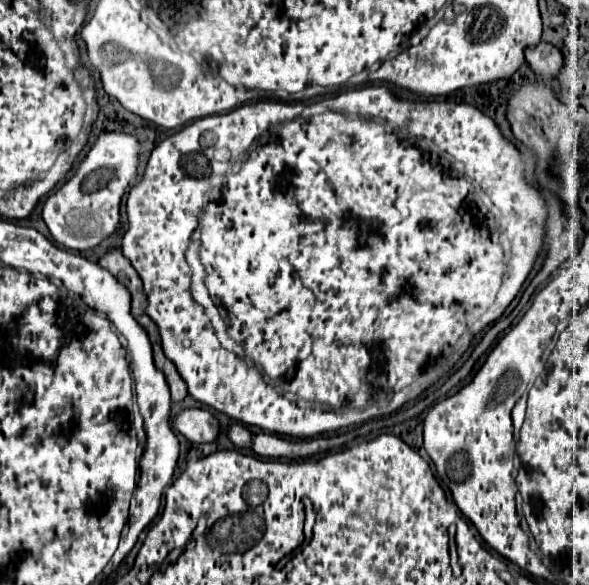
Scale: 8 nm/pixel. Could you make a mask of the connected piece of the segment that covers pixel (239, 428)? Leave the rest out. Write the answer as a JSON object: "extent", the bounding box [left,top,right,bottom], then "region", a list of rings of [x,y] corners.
{"extent":[228,424,250,448],"region":[[[232,424],[228,426],[228,438],[232,444],[236,444],[238,448],[250,448],[248,442],[250,442],[250,432],[242,426],[242,424]]]}

